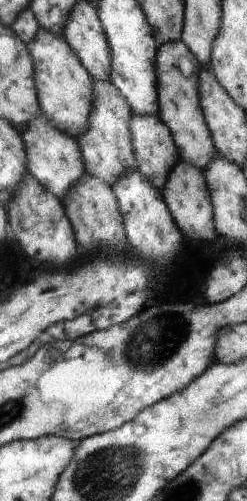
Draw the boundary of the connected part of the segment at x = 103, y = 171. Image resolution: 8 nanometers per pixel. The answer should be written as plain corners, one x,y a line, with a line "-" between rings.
97,81
96,85
96,111
92,117
92,125
88,133
79,137
80,146
83,147
87,174
106,181
114,188
116,181
126,177
128,173
139,170
140,161
136,155
136,145
132,134
132,119
135,116
128,99
120,89
110,81

